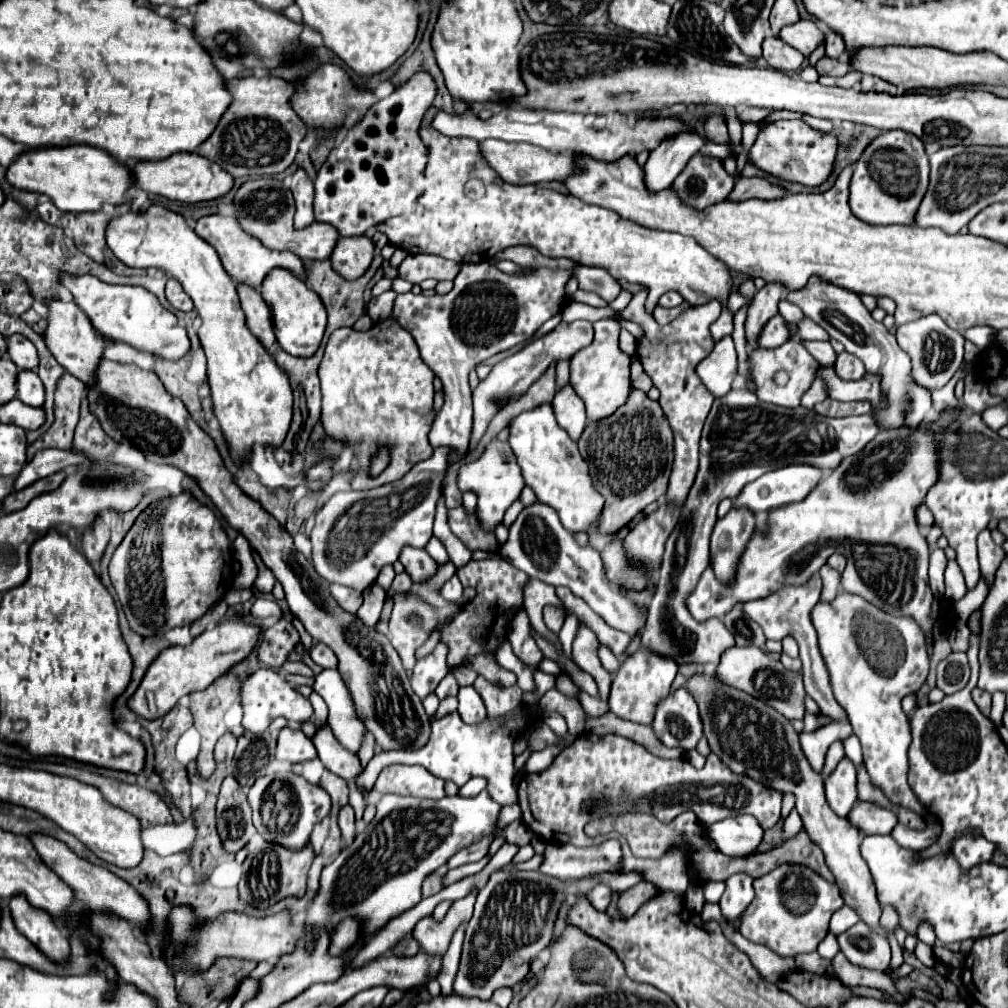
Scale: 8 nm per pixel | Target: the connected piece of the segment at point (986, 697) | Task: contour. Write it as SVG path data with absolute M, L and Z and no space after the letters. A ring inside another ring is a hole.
M978 687L972 689L972 699L978 705L978 709L988 717L990 715L990 707L992 707L992 695L988 691L982 691Z

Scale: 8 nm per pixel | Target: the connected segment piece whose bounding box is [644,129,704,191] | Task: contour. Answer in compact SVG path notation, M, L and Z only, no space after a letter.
M692 129L662 139L662 143L650 153L644 165L646 185L650 191L662 191L670 187L690 157L702 149L702 145L704 137Z

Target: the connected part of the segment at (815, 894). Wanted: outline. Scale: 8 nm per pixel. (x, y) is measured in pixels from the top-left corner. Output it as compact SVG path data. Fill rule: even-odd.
M782 865L770 871L768 875L754 881L756 897L741 916L740 933L758 945L764 945L778 953L780 957L796 957L800 953L816 951L818 943L828 933L830 917L836 909L844 905L844 899L836 885L822 879L818 873L802 865ZM796 887L796 911L788 903L788 895Z

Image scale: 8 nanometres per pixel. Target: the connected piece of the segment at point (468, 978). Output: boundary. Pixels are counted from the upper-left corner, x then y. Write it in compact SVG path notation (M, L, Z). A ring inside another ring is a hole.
M496 871L476 897L474 915L464 937L462 961L454 981L454 991L460 995L490 999L496 989L514 987L530 973L532 959L550 947L558 911L568 897L582 897L598 883L606 883L616 893L636 885L638 881L640 877L636 873L624 875L618 871L606 871L576 881L546 877L544 885L540 887L542 891L532 891L532 875L520 875L518 879L518 871Z

